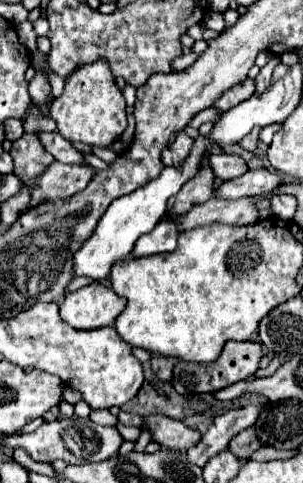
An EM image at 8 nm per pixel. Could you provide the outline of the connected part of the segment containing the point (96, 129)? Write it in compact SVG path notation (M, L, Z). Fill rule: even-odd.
M105 58L85 66L77 66L77 70L73 70L69 78L65 78L63 94L49 104L49 118L55 120L57 132L71 142L85 142L107 148L123 134L127 126L125 98L115 84Z

